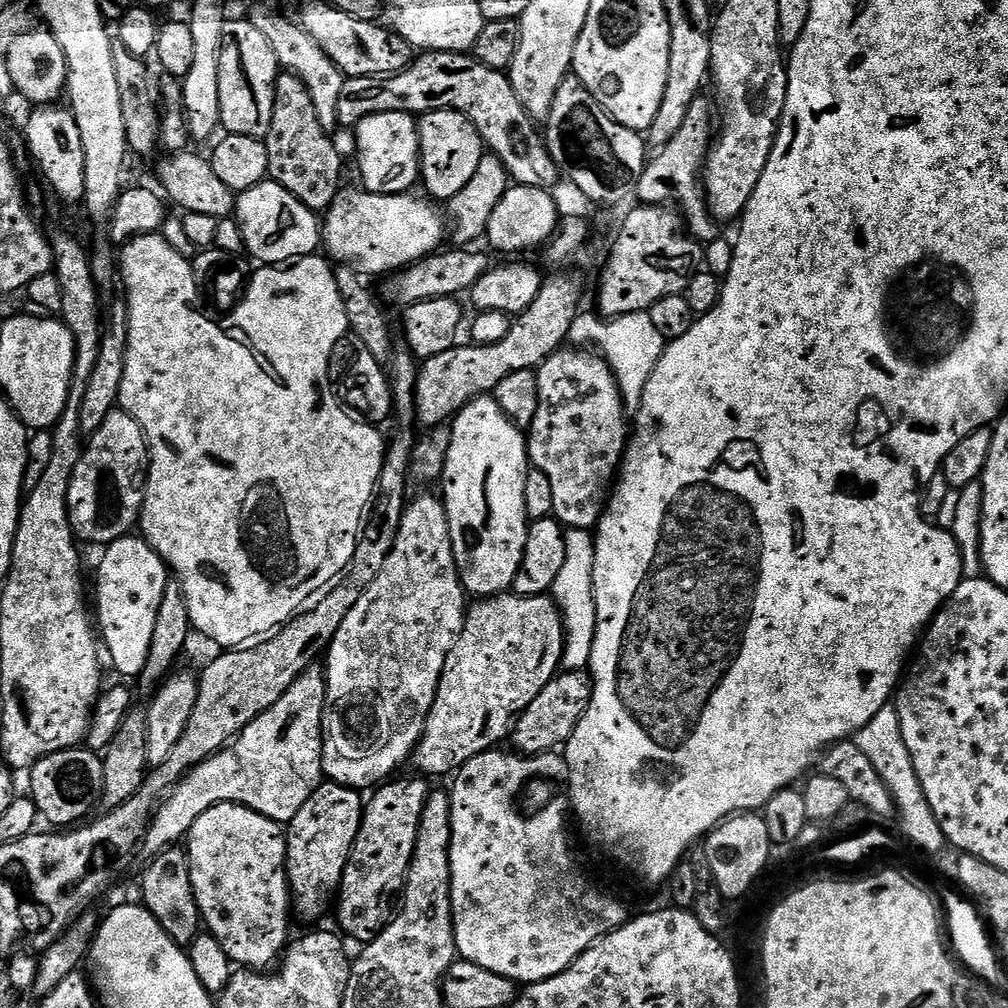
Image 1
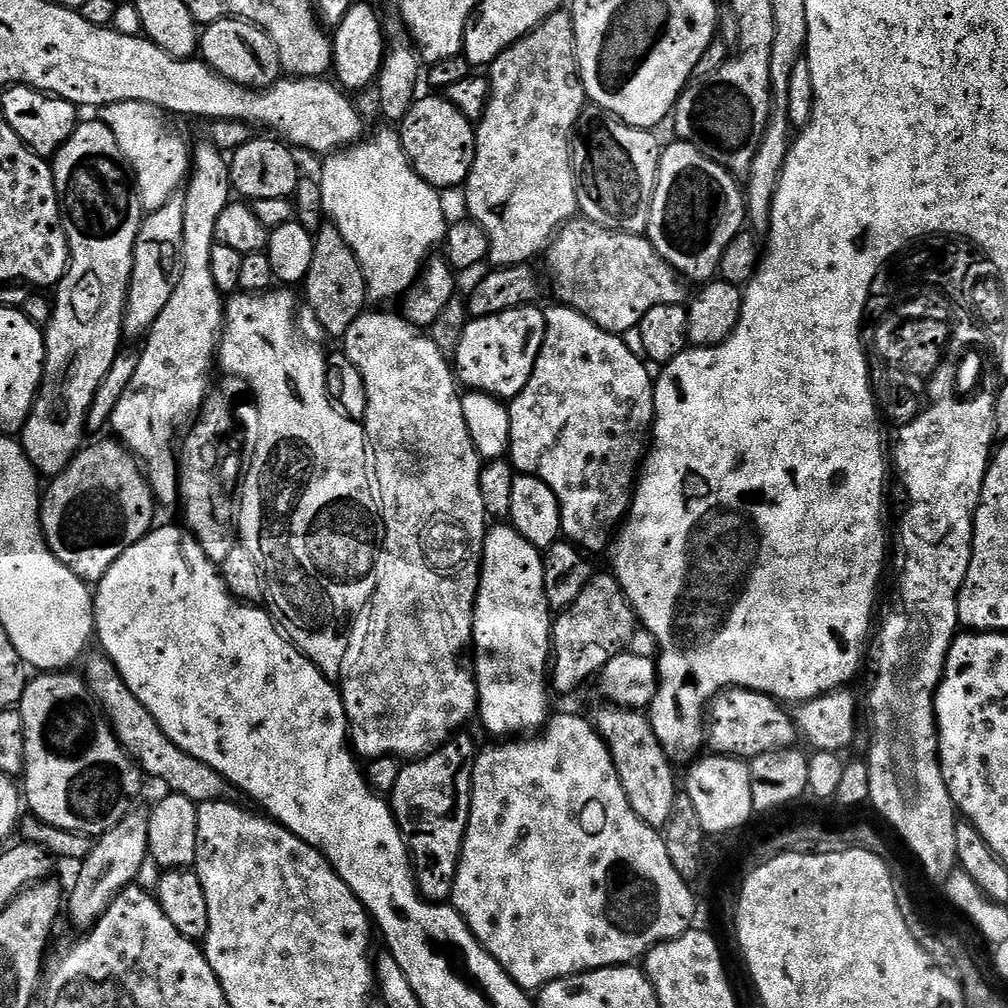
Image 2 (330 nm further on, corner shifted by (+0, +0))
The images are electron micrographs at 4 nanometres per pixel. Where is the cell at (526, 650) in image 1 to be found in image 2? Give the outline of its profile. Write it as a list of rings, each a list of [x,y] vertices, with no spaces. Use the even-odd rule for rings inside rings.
[[[611,574],[593,575],[592,581],[578,598],[561,611],[552,622],[550,653],[550,684],[560,692],[572,692],[588,679],[595,677],[619,652],[625,651],[638,621],[636,610],[624,596],[616,577]]]

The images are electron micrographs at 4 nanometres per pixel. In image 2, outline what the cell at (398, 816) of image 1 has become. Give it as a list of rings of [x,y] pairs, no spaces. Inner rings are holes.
[[[456,734],[435,750],[405,763],[398,774],[398,782],[394,782],[394,790],[390,793],[390,807],[396,815],[396,824],[404,835],[408,846],[408,855],[412,857],[412,866],[420,895],[434,904],[451,901],[454,882],[460,865],[460,851],[464,845],[464,835],[470,814],[470,798],[472,797],[472,771],[478,751],[468,736]]]

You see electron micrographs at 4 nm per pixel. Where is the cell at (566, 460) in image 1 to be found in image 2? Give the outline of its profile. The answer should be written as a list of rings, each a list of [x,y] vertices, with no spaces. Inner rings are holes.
[[[555,306],[545,311],[546,334],[544,344],[540,348],[538,358],[534,362],[534,370],[530,374],[530,382],[508,404],[510,414],[510,446],[508,456],[510,463],[517,473],[526,476],[536,476],[550,490],[554,490],[554,498],[558,498],[560,507],[560,531],[571,543],[585,553],[600,552],[609,547],[610,537],[619,529],[622,521],[627,517],[629,508],[632,507],[634,489],[638,483],[638,473],[642,468],[642,461],[646,456],[646,449],[650,444],[650,433],[656,414],[656,397],[654,395],[654,376],[648,373],[649,365],[641,357],[630,354],[630,346],[626,346],[623,335],[607,332],[599,328],[590,318],[572,308]]]

